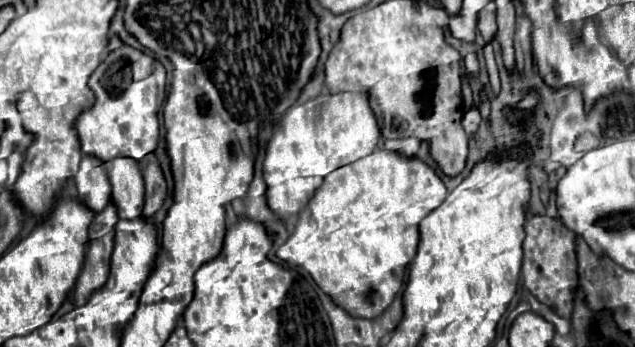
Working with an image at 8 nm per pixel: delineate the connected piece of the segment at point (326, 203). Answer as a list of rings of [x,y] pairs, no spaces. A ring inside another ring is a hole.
[[[375,150],[325,176],[277,256],[303,266],[319,288],[351,316],[377,318],[403,286],[405,268],[417,252],[419,222],[445,196],[447,188],[439,174],[419,158]]]

